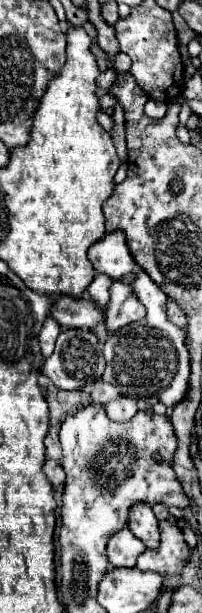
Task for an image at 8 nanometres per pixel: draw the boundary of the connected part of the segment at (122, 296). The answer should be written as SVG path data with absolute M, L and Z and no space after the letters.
M112 282L108 312L106 312L106 328L110 332L116 332L122 326L142 320L144 314L146 310L140 304L140 300L134 296L132 288L122 282Z

